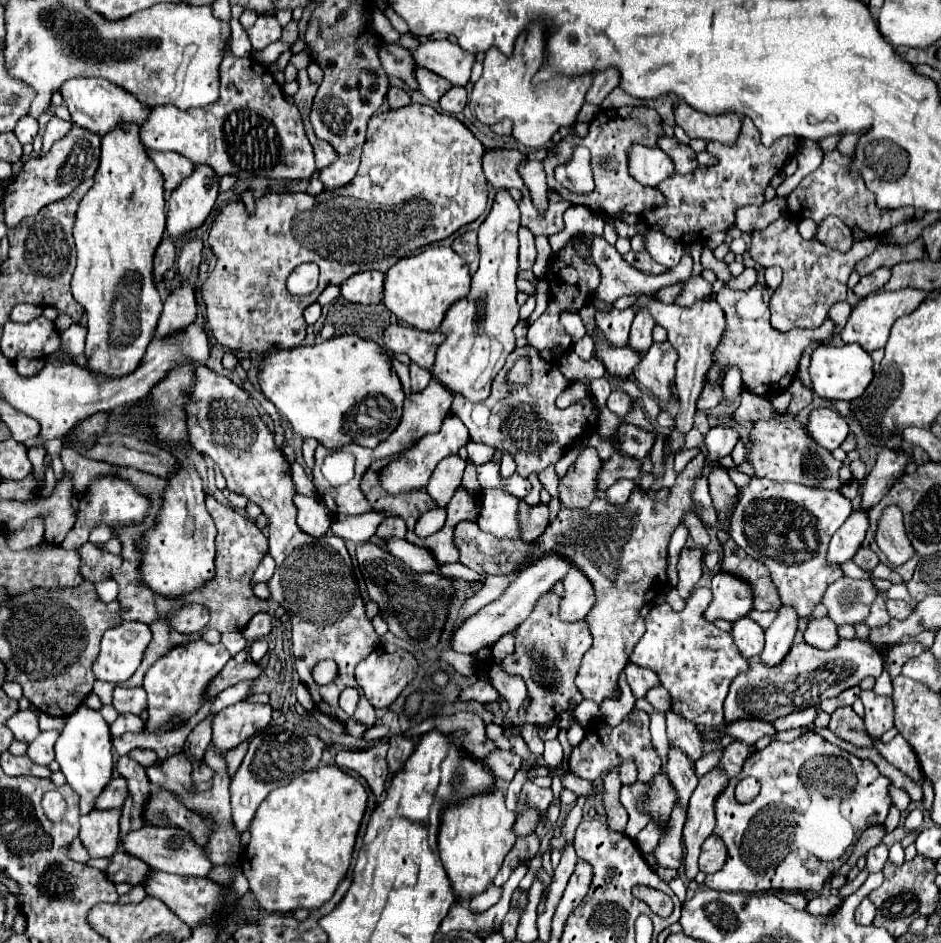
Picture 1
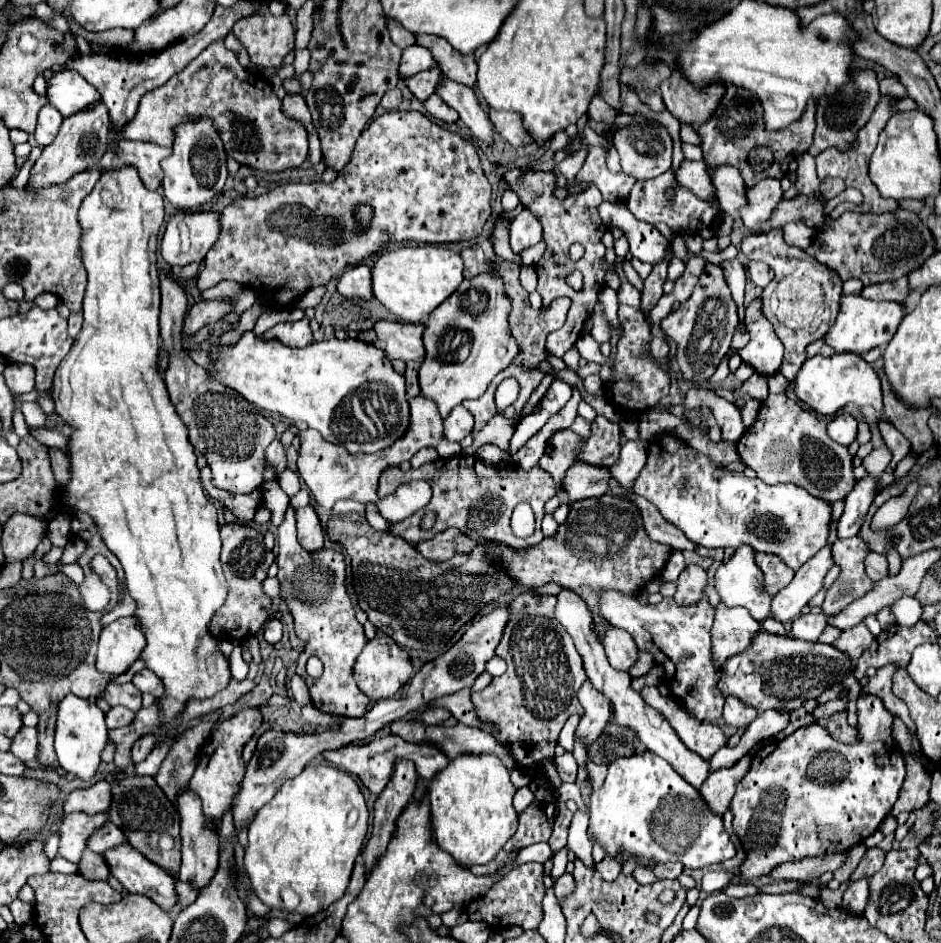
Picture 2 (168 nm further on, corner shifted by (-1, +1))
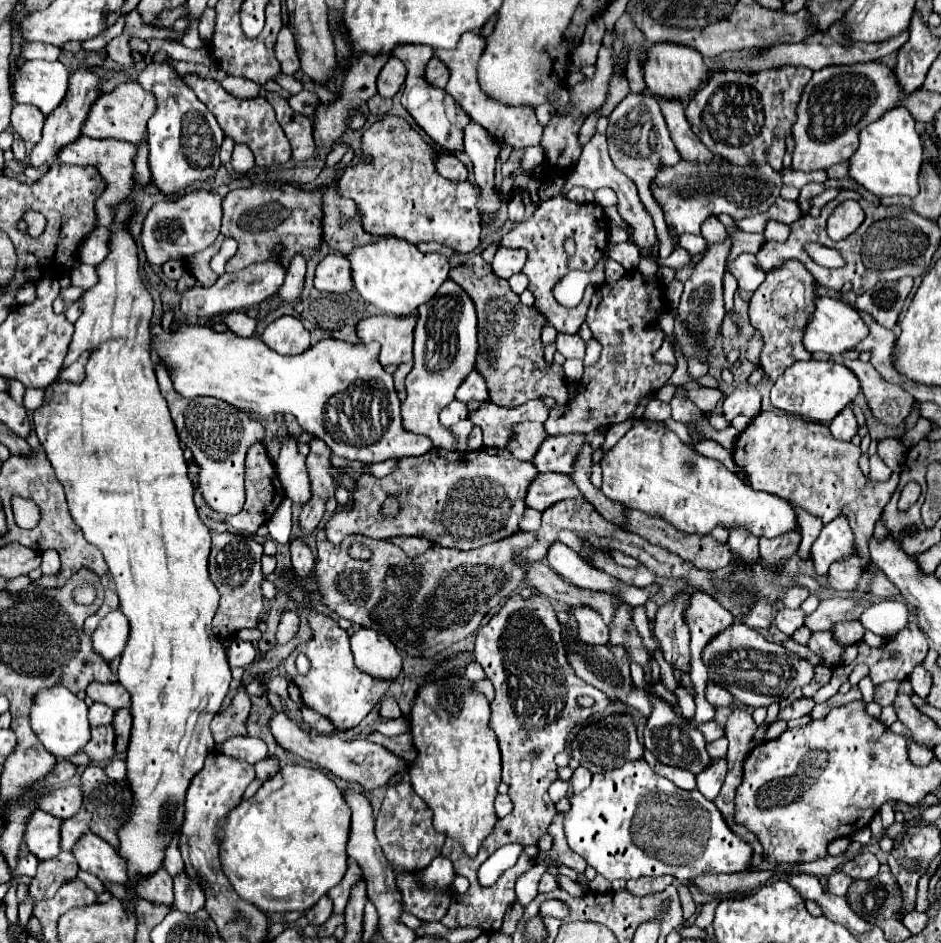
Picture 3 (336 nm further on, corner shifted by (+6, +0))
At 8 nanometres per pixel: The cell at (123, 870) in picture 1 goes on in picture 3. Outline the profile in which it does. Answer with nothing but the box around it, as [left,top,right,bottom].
[19,852,79,926]

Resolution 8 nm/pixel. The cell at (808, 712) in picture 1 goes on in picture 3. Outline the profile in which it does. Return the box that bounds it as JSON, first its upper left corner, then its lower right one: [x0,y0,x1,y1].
[697,760,727,800]

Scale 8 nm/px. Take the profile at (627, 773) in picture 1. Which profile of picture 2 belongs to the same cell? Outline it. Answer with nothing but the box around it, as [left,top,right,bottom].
[588,751,736,869]

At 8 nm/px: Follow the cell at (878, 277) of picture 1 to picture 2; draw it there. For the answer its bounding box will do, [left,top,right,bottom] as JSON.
[862,277,908,303]

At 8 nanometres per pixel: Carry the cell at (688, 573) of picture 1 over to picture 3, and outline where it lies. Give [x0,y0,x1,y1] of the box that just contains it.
[655,594,695,696]

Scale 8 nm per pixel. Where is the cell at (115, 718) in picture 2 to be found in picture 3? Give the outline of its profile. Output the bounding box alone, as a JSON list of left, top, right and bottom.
[89,702,113,726]

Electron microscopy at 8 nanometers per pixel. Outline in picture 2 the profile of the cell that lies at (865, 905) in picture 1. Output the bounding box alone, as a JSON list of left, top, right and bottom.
[842,879,870,915]

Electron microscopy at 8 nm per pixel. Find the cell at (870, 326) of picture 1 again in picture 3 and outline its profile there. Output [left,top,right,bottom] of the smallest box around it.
[803,296,867,356]

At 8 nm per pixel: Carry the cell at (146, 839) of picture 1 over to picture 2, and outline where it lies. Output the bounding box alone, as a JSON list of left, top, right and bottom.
[88,823,126,853]

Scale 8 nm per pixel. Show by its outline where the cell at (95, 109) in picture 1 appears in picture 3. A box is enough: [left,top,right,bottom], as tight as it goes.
[11,60,69,116]

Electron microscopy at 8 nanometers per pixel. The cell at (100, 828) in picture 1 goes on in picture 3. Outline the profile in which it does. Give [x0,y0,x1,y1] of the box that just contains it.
[23,810,61,860]

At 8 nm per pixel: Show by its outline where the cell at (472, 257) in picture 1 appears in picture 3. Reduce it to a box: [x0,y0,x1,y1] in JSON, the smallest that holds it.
[449,254,567,408]

